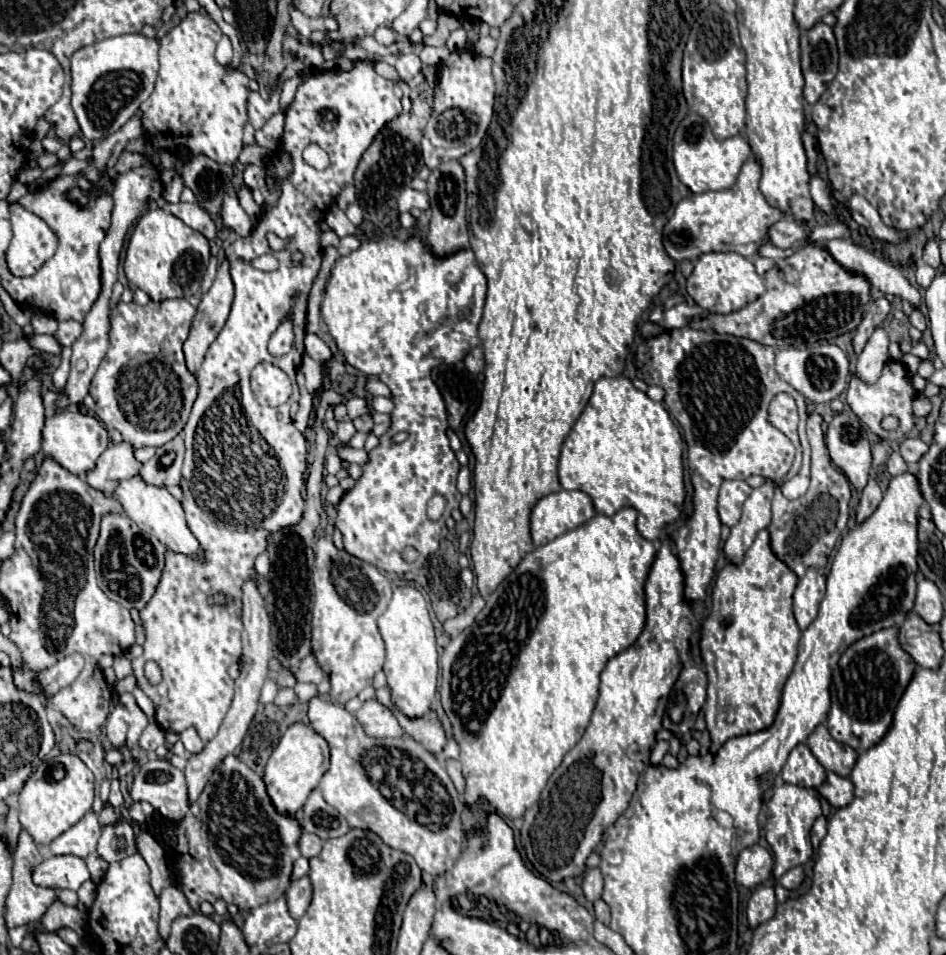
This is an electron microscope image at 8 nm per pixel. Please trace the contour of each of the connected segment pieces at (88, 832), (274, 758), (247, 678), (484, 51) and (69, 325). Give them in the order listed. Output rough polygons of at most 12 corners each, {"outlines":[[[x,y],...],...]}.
{"outlines":[[[88,812],[50,842],[52,856],[96,852],[100,822]],[[292,724],[264,770],[278,812],[296,814],[330,766],[328,742]],[[256,582],[244,584],[242,668],[220,732],[188,758],[196,802],[246,736],[270,660],[270,617]],[[486,28],[480,32],[480,40],[474,48],[480,56],[492,56],[496,40]],[[60,322],[54,338],[60,346],[72,346],[82,334],[82,324]]]}

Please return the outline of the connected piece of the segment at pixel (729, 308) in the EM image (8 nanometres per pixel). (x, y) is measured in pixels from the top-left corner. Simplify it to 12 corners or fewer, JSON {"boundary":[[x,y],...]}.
{"boundary":[[702,254],[686,284],[710,314],[766,292],[752,260]]}

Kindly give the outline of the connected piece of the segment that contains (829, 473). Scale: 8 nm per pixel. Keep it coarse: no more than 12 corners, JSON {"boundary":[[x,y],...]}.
{"boundary":[[808,416],[810,486],[772,502],[770,548],[798,578],[848,524],[848,478]]}

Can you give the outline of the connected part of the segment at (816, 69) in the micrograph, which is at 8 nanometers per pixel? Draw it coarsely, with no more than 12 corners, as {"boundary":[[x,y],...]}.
{"boundary":[[830,26],[800,32],[804,100],[816,104],[838,72]]}

